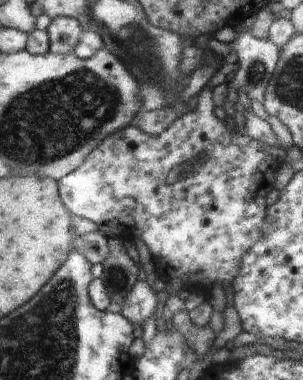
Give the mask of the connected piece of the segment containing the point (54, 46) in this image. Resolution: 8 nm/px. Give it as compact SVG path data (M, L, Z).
M55 17L51 19L50 26L46 29L49 37L49 52L73 53L73 49L83 27L71 17Z

